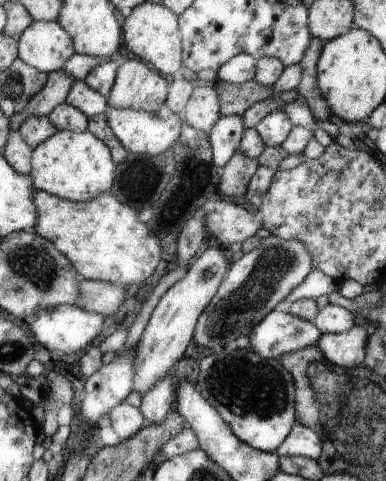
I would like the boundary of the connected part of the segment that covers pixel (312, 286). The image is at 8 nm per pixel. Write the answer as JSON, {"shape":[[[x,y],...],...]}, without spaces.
{"shape":[[[314,269],[305,277],[301,285],[295,287],[295,289],[276,306],[276,310],[288,312],[289,307],[299,299],[312,298],[317,300],[323,295],[329,296],[331,293],[339,290],[341,282],[342,281],[336,281],[324,273],[321,273],[321,271]]]}

